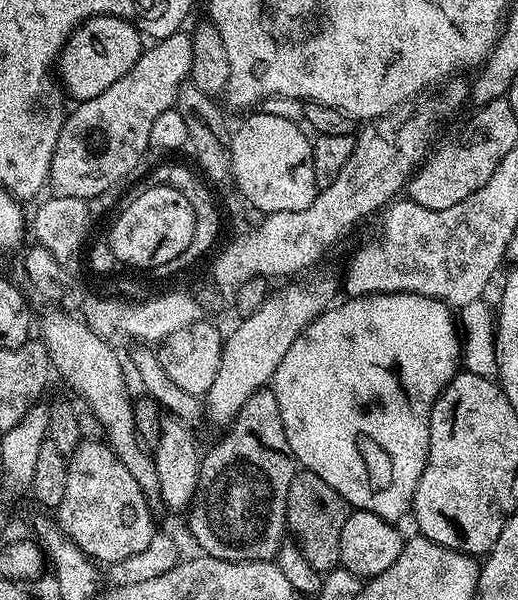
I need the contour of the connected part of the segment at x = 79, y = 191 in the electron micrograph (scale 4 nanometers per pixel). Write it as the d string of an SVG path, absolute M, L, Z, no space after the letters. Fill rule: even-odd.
M189 34L169 35L167 39L159 39L151 44L151 47L149 44L143 50L136 65L132 65L132 69L128 69L128 73L120 77L120 81L108 85L108 89L104 89L104 93L96 97L81 100L75 106L78 108L70 116L65 116L50 166L49 186L54 187L54 195L89 201L104 193L109 187L118 187L121 179L141 161L146 147L151 146L152 121L156 121L156 117L175 106L178 91L187 82L194 60L194 44Z

